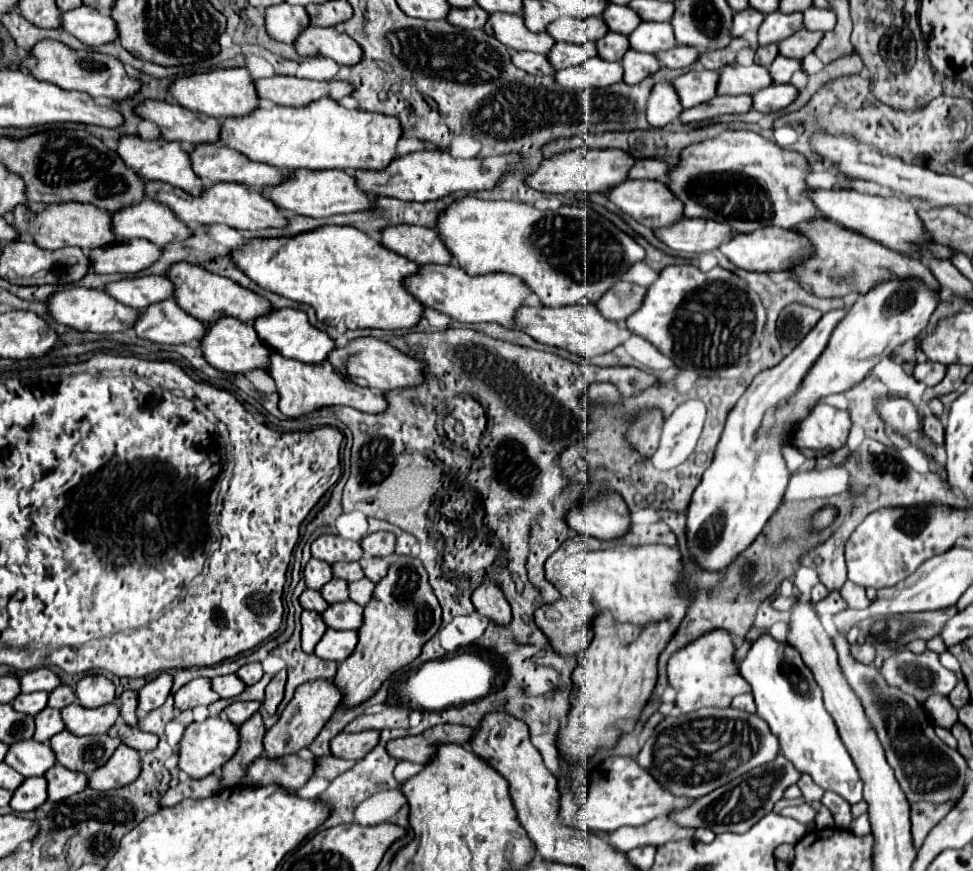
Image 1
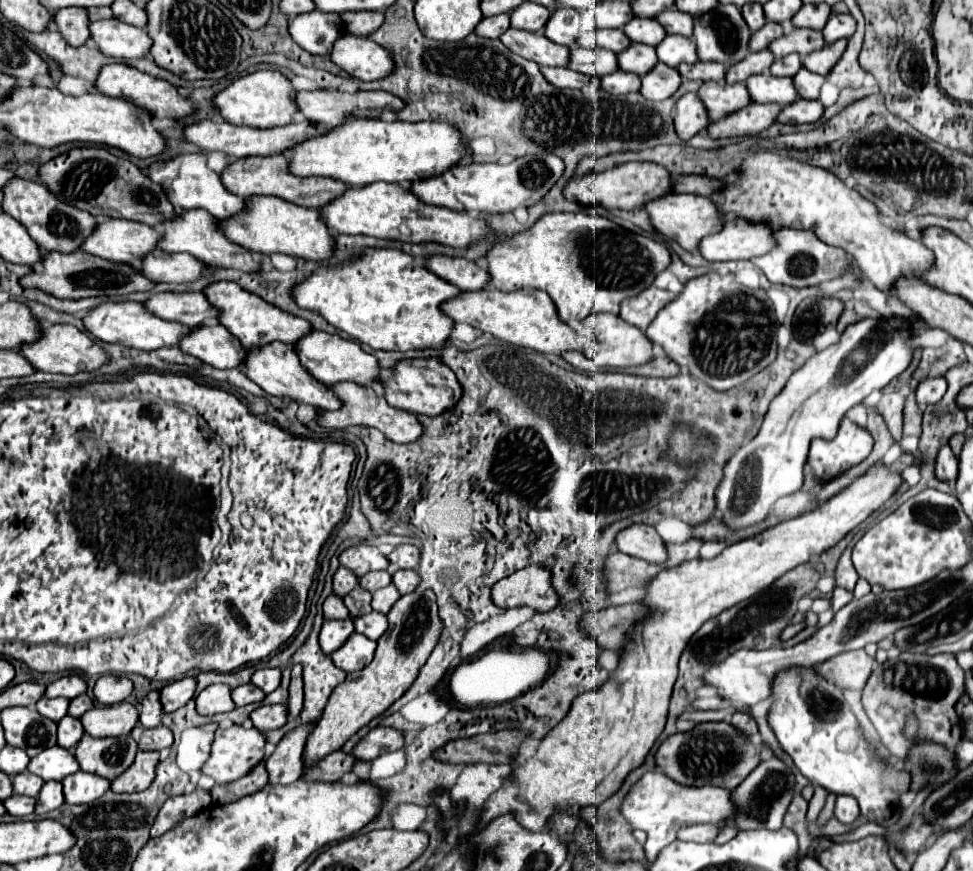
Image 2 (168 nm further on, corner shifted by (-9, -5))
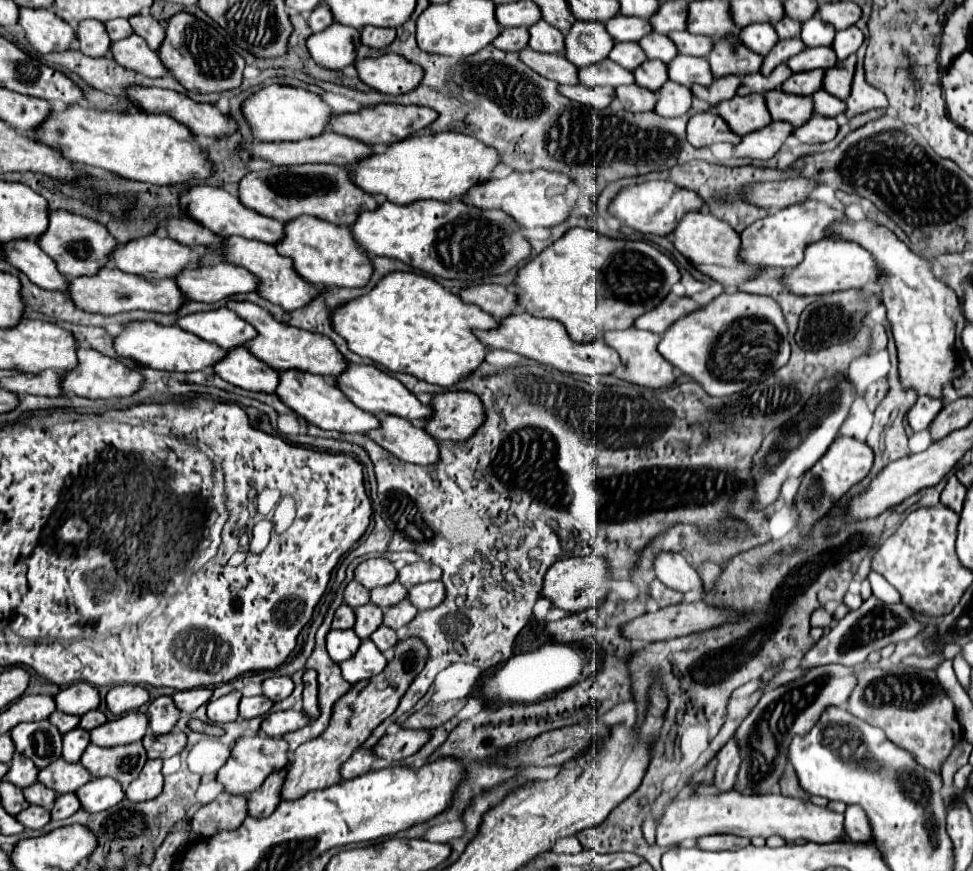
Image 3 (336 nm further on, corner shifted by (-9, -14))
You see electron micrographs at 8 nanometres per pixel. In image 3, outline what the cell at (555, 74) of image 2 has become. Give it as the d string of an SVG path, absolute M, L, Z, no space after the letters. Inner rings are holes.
M560 85L560 93L572 101L578 101L592 109L606 109L616 93L614 87L586 87L586 85Z

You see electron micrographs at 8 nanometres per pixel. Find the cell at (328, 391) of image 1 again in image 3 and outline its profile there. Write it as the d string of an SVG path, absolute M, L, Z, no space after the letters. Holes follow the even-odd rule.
M376 415L382 421L378 431L370 431L368 437L378 445L394 453L402 461L410 461L416 465L438 465L440 463L440 447L432 435L428 435L422 427L410 423L402 417Z

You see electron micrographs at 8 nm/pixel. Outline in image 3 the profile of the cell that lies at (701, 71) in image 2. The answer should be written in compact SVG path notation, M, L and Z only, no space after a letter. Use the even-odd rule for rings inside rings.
M728 75L726 79L714 79L714 83L710 87L702 87L702 85L694 85L690 87L694 97L704 99L706 103L710 103L712 107L716 107L716 103L722 103L726 99L732 99L736 95L736 89L740 87L740 77L738 75Z

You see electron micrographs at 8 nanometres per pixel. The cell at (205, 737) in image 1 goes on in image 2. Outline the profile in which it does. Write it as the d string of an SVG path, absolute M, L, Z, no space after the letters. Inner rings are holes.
M238 724L226 728L226 730L218 728L214 734L210 758L202 766L202 774L214 778L218 784L234 782L234 780L242 778L252 766L256 766L258 762L264 760L264 744L266 744L266 738L256 728L244 728Z

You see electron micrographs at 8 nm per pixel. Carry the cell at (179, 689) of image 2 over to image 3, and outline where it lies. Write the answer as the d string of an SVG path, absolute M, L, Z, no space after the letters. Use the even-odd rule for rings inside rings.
M198 687L198 689L190 689L190 691L176 691L172 695L176 707L180 707L182 713L194 713L200 705L206 705L212 697L212 689L210 687Z

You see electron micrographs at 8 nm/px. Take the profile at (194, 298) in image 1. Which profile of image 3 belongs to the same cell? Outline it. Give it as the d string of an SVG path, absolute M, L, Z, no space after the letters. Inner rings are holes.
M230 301L228 309L232 309L238 317L248 321L258 331L258 339L252 339L248 343L248 349L250 349L252 355L258 355L258 359L262 359L264 363L268 363L276 371L298 369L298 371L306 371L306 373L312 373L312 375L330 377L332 381L336 381L346 371L348 361L336 349L332 339L328 339L326 335L318 335L318 333L312 333L312 331L304 331L304 329L286 325L286 323L280 323L266 309L254 305L254 303L248 303L248 301L240 301L240 303Z

